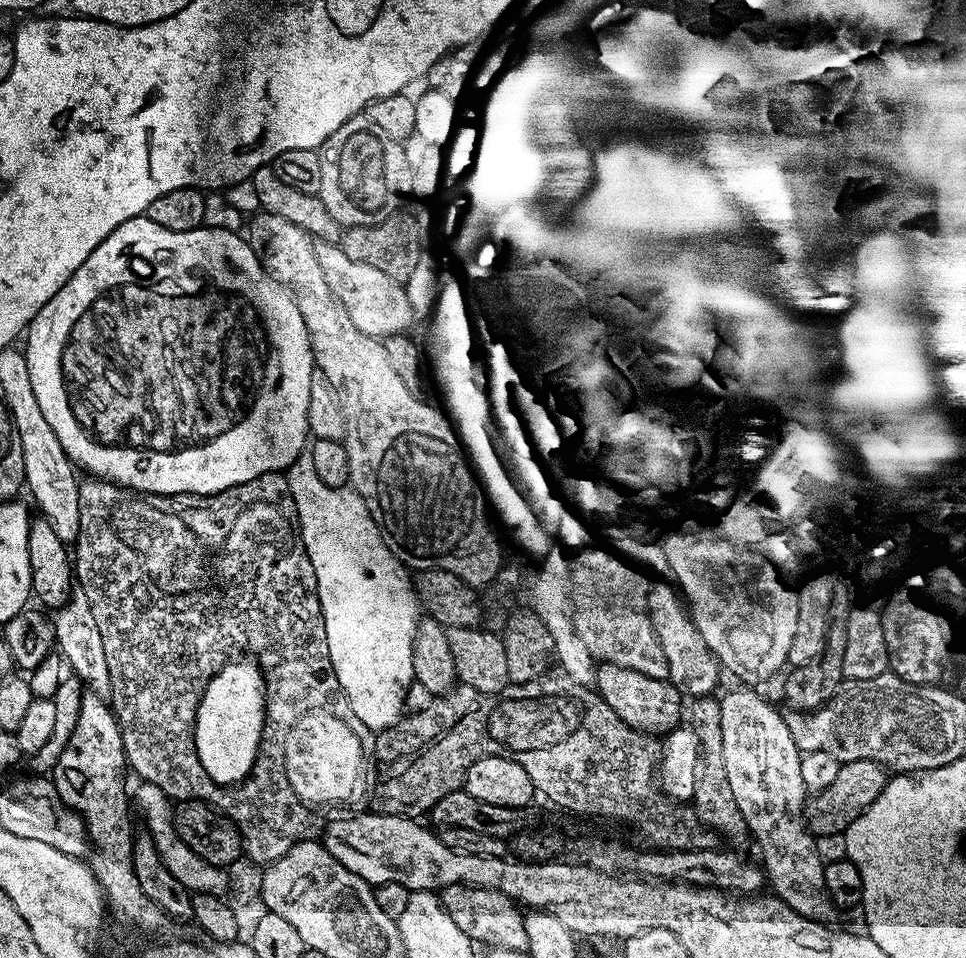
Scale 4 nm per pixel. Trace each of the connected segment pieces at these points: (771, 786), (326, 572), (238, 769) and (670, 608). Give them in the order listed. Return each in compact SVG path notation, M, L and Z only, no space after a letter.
M740 691L744 692L732 692L720 700L722 758L726 766L726 782L730 782L734 802L738 802L738 810L742 810L742 818L746 822L751 839L753 841L756 839L760 843L760 856L764 859L762 868L770 888L772 884L771 891L802 918L819 922L831 921L829 919L832 915L837 915L838 909L828 897L826 890L825 857L820 857L820 852L816 849L817 837L808 831L806 823L806 793L802 782L800 747L794 742L785 717L782 718L776 713L774 705L767 704L756 693L759 691Z
M301 454L296 459L295 464L287 469L286 479L288 481L288 489L292 492L292 502L298 513L298 531L301 541L307 551L308 560L312 563L312 579L316 590L316 596L320 600L320 617L324 620L324 633L326 634L326 646L328 647L328 657L332 663L332 669L337 676L340 684L340 690L347 697L349 713L354 717L357 716L372 734L377 734L385 728L391 727L398 723L401 717L405 715L404 699L406 698L407 688L412 684L412 668L411 668L411 648L415 640L416 629L422 623L422 609L420 601L417 599L417 589L414 587L413 577L410 575L409 569L399 563L392 551L384 545L384 540L380 536L378 526L374 522L374 518L368 513L368 508L364 505L364 499L359 496L351 487L328 488L318 478L318 474L314 474L314 462L311 455Z
M248 660L229 662L217 672L216 676L206 686L196 711L196 726L193 730L193 742L196 744L198 758L203 770L215 782L223 786L236 786L247 781L258 754L260 740L264 733L264 717L266 701L264 699L264 675L260 672L259 663Z
M653 583L648 595L648 617L654 626L654 634L658 636L658 642L662 644L662 654L666 654L668 680L675 688L680 689L685 697L712 696L715 693L716 683L719 682L720 676L722 677L722 665L706 646L702 634L692 621L685 601L678 598L677 589L669 584Z

